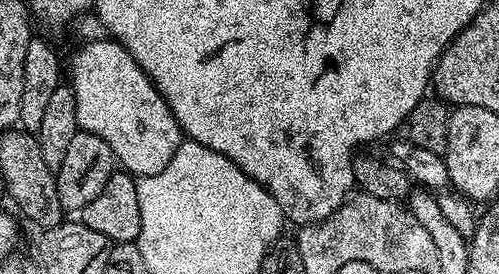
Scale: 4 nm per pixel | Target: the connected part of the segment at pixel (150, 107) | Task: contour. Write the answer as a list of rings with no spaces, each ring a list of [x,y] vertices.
[[[112,38],[84,41],[71,58],[71,87],[77,105],[77,122],[80,129],[100,136],[112,148],[116,163],[137,178],[148,178],[164,170],[183,141],[183,133],[176,117],[151,78],[132,58],[132,54]]]

